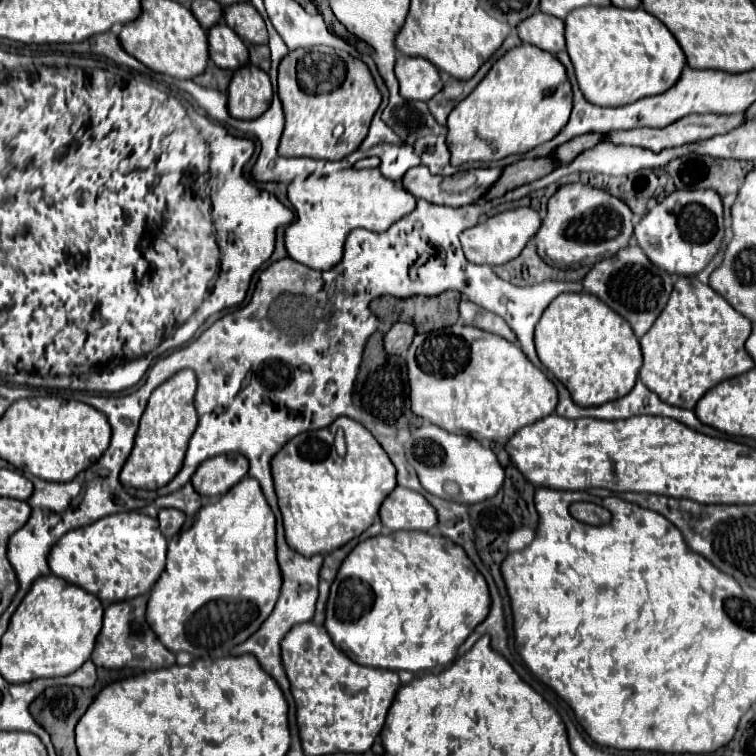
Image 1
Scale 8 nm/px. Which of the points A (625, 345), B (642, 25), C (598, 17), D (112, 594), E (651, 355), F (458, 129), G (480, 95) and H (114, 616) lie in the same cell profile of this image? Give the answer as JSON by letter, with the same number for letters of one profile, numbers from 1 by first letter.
{"A":1,"B":2,"C":2,"D":3,"E":4,"F":5,"G":5,"H":6}

